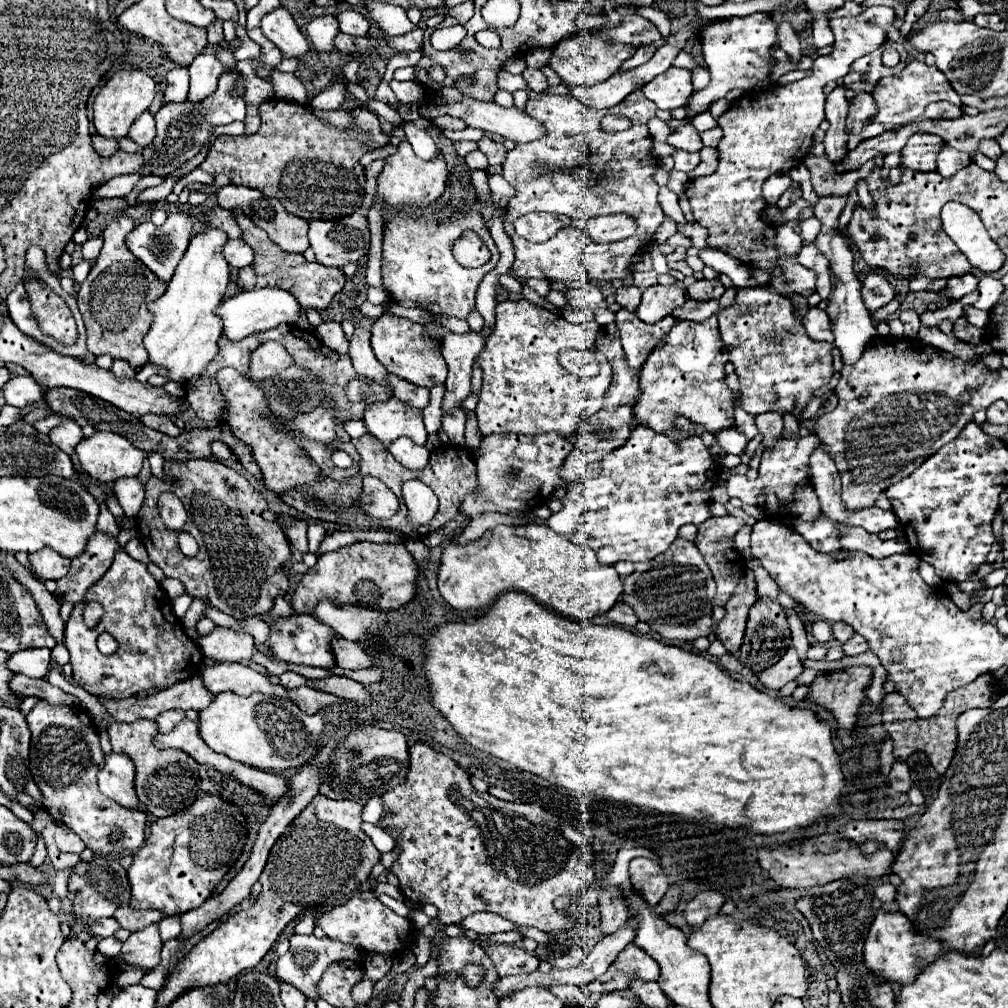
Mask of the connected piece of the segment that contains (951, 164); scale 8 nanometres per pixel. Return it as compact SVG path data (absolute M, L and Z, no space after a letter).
M942 148L942 152L938 154L938 158L936 158L936 162L938 162L938 172L944 176L944 178L950 178L950 176L954 176L958 170L962 170L962 168L966 168L972 160L970 160L970 156L966 154L966 152L960 152L960 150L956 150L956 148Z

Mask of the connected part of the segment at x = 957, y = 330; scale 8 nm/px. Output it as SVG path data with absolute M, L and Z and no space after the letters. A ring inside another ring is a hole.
M958 318L956 324L954 324L954 336L960 340L960 342L966 342L966 344L980 344L982 342L982 330L980 328L974 328L972 324L968 324L964 318Z

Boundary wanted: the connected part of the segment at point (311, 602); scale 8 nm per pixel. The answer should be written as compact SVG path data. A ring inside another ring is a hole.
M356 542L350 546L342 546L334 552L326 552L318 558L316 566L312 566L300 580L292 598L292 608L296 614L310 614L322 598L334 600L338 604L356 604L374 610L400 608L408 600L412 600L416 580L416 560L410 556L402 542Z

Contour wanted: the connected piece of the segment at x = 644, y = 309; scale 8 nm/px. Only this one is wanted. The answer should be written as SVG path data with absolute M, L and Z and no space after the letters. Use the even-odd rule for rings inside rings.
M682 284L674 286L652 286L644 290L642 304L638 306L636 314L646 324L656 324L656 320L662 320L668 316L676 306L682 306L686 300L686 288Z

